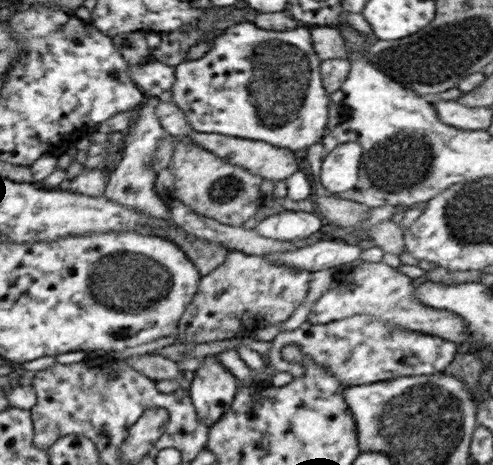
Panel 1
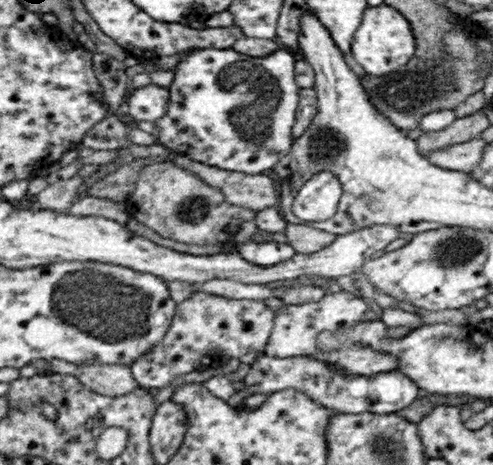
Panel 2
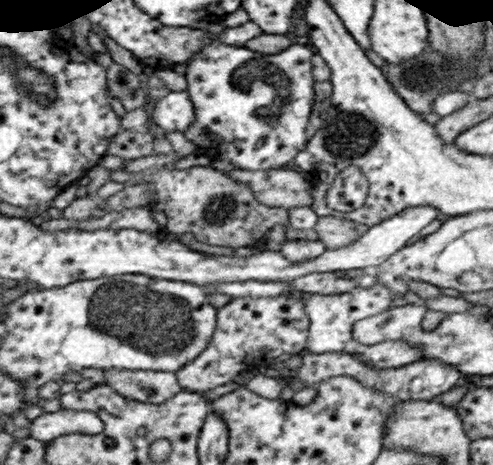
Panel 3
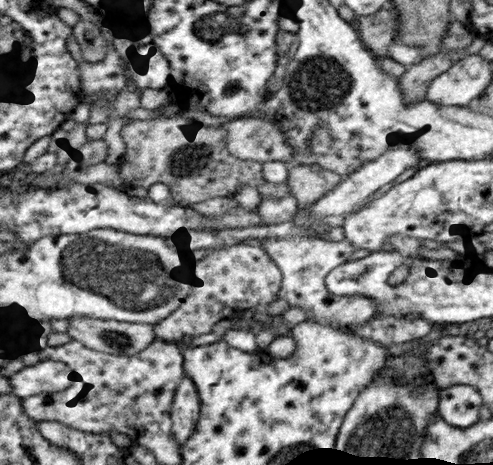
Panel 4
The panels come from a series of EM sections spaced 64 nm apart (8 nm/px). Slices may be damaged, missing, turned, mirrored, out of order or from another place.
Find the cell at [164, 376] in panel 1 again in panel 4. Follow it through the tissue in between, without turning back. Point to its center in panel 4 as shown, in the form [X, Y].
[118, 339]

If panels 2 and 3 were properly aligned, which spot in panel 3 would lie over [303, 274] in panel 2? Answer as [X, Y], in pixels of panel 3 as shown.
[337, 266]

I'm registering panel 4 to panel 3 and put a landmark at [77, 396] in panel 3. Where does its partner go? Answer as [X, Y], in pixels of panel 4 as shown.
[51, 350]

